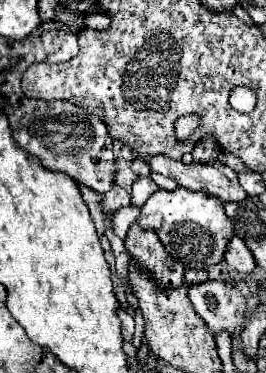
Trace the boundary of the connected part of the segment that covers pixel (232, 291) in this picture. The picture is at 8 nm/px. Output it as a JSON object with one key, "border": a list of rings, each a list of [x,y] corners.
{"border":[[[208,280],[204,284],[190,286],[188,296],[194,310],[212,332],[228,332],[230,336],[238,336],[242,332],[246,298],[234,286]]]}

